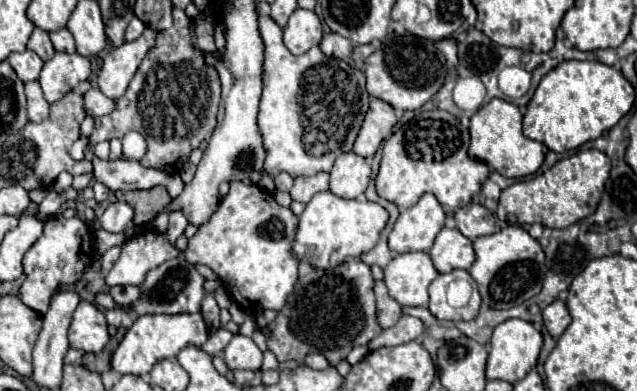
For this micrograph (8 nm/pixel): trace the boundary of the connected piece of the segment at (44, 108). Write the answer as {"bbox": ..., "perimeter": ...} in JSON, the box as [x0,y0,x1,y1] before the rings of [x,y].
{"bbox":[25,81,49,123],"perimeter":[[[29,81],[25,83],[25,93],[27,93],[27,113],[29,121],[41,123],[49,115],[49,103],[45,101],[39,81]]]}

